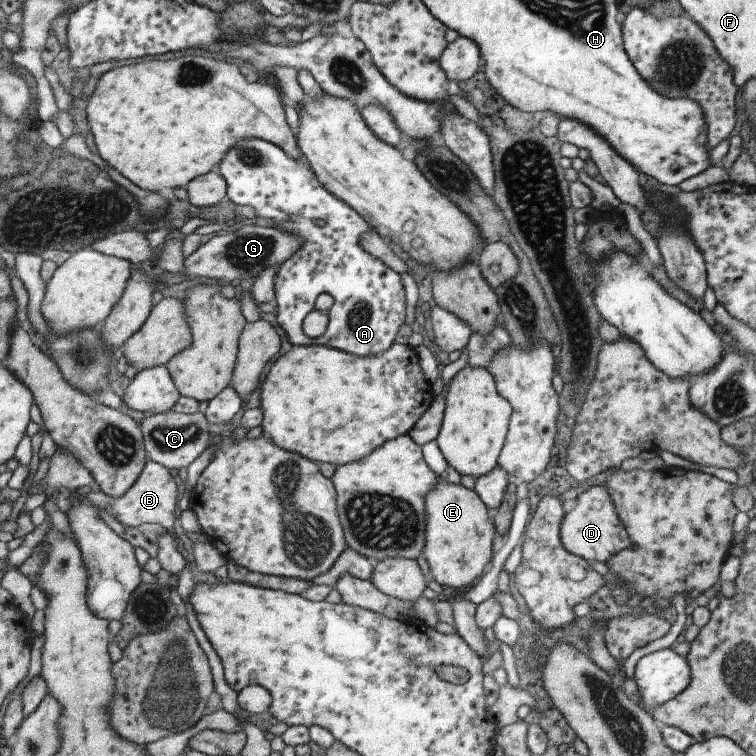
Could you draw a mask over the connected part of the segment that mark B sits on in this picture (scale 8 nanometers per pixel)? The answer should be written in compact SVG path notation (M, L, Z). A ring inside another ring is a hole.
M148 459L137 480L123 496L112 498L99 491L87 494L85 500L99 504L97 508L103 508L109 516L113 516L119 524L127 528L137 528L144 523L156 523L171 532L177 506L177 482L177 479L171 478L169 470Z

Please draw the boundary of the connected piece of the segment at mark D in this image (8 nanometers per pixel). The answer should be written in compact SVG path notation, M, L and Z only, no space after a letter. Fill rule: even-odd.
M603 485L579 492L575 499L575 507L564 514L560 525L559 535L564 550L587 562L607 563L611 556L632 546Z

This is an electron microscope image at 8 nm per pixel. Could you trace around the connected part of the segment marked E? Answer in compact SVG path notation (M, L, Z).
M445 474L436 476L436 488L424 497L426 507L426 534L422 555L429 565L429 577L438 585L456 591L474 585L493 557L491 544L496 529L492 513L483 505L479 496L460 484L449 484Z

